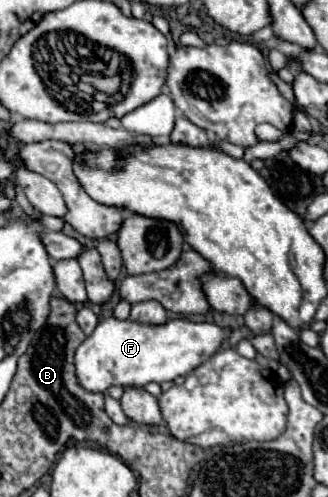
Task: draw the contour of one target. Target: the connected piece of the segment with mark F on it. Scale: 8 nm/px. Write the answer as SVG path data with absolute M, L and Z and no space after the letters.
M107 318L97 324L91 336L87 336L75 350L77 382L89 390L105 394L109 386L145 386L149 382L167 382L179 376L187 376L191 370L207 362L219 352L221 342L231 330L219 328L209 322L189 322L185 318L171 320L161 326L147 326L131 320Z

